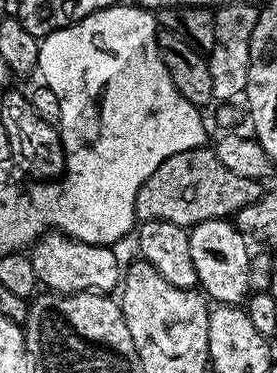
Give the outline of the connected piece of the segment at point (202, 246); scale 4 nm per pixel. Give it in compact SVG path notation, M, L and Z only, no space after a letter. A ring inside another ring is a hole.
M227 218L207 219L189 230L190 261L198 273L198 287L209 300L217 304L240 305L249 294L248 268L250 266L249 240Z

